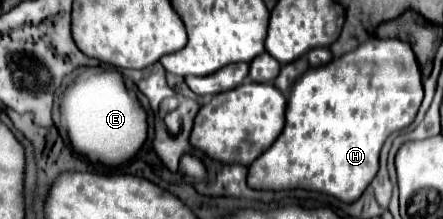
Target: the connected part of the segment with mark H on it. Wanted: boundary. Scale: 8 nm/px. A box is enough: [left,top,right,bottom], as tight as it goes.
[247,39,423,203]

